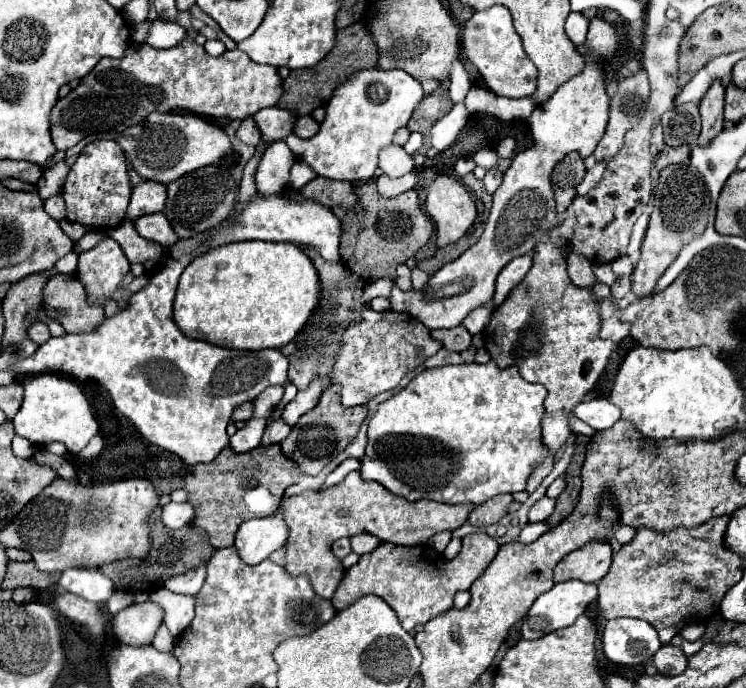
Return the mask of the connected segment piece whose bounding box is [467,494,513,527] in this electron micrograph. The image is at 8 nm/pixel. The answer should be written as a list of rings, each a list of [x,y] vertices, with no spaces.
[[[511,494],[497,495],[481,505],[477,505],[471,513],[469,513],[469,523],[475,527],[487,527],[493,525],[495,521],[499,521],[501,517],[505,517],[505,513],[513,501]]]

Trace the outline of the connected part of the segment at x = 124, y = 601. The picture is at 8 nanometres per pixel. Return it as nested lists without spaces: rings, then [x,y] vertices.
[[[115,591],[109,601],[107,601],[107,611],[111,615],[117,615],[121,609],[125,609],[127,605],[133,603],[133,595],[131,593],[125,593],[125,591]]]

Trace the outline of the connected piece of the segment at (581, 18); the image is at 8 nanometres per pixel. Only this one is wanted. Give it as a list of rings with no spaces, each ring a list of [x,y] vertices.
[[[569,13],[567,21],[565,21],[565,31],[567,31],[567,37],[579,47],[583,45],[585,41],[585,35],[587,35],[587,25],[589,25],[589,19],[583,15],[583,13]]]

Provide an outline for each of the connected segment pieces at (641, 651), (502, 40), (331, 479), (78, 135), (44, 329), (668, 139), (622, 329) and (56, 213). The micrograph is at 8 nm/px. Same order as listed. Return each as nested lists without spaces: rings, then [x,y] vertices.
[[[611,619],[603,629],[603,653],[615,665],[639,665],[661,647],[657,631],[641,619]]]
[[[495,5],[485,11],[473,13],[473,17],[463,25],[461,41],[467,59],[479,69],[485,85],[503,97],[527,97],[537,87],[537,67],[531,63],[527,53],[523,51],[521,37],[517,35],[511,13],[503,5]]]
[[[345,459],[333,473],[329,473],[329,477],[325,479],[325,485],[323,487],[339,485],[351,471],[357,471],[357,469],[359,469],[359,461],[357,459]]]
[[[185,37],[185,41],[171,49],[155,49],[151,45],[129,45],[125,49],[125,57],[111,59],[105,57],[93,67],[89,75],[81,79],[81,83],[51,111],[51,135],[53,145],[59,151],[65,151],[77,145],[83,137],[91,133],[107,133],[117,131],[123,133],[127,127],[133,127],[153,111],[169,113],[169,111],[189,111],[207,117],[227,117],[227,119],[243,119],[247,115],[257,113],[263,107],[273,107],[281,97],[281,77],[273,65],[259,65],[251,61],[239,49],[225,51],[221,57],[209,57],[201,45],[193,41],[193,37]]]
[[[35,323],[35,325],[31,325],[27,333],[29,333],[29,339],[31,339],[33,343],[37,343],[37,345],[43,345],[43,343],[51,337],[49,327],[47,327],[45,323]]]
[[[695,103],[677,105],[675,109],[667,111],[661,119],[665,131],[665,143],[671,147],[679,145],[697,145],[697,137],[701,131],[701,117],[699,107]]]
[[[615,315],[603,321],[601,333],[599,333],[601,339],[611,339],[611,341],[615,341],[615,343],[623,341],[627,335],[629,335],[629,323],[619,321]]]
[[[60,194],[44,200],[44,209],[56,221],[66,217],[65,202]]]

